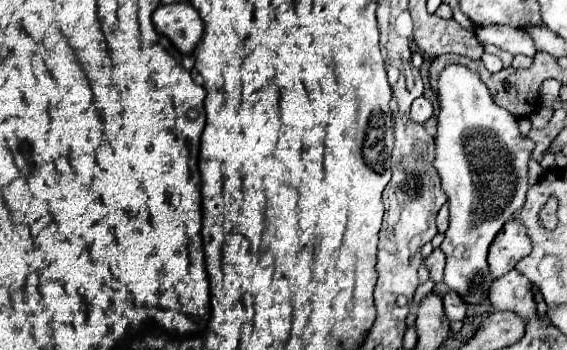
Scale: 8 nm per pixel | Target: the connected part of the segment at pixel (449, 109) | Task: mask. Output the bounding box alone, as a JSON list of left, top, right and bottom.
[434,64,534,308]

